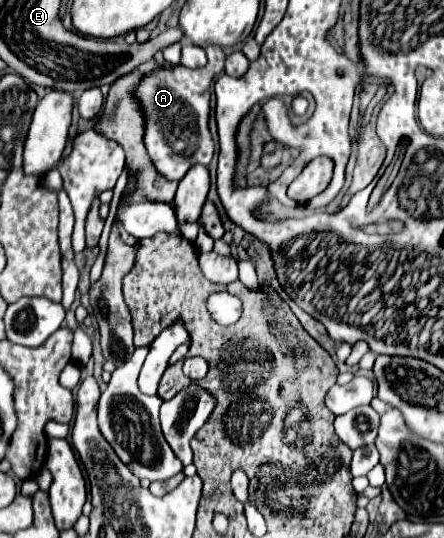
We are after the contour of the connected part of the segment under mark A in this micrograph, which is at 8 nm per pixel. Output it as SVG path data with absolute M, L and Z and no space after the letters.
M217 45L206 47L209 63L203 69L187 69L175 65L173 69L153 69L147 73L147 83L139 87L143 111L147 115L145 145L157 171L171 181L181 181L193 165L209 165L213 157L213 137L209 131L209 99L213 77L223 71L225 51Z

